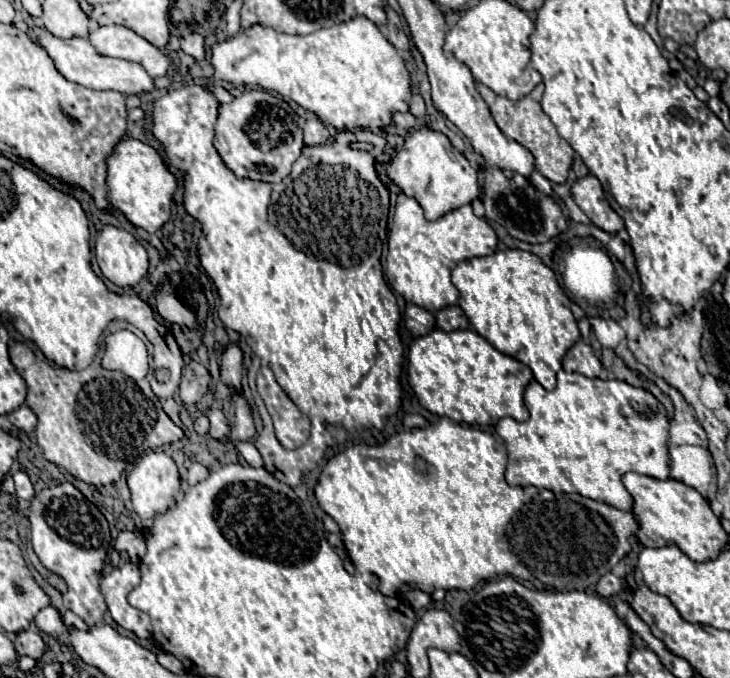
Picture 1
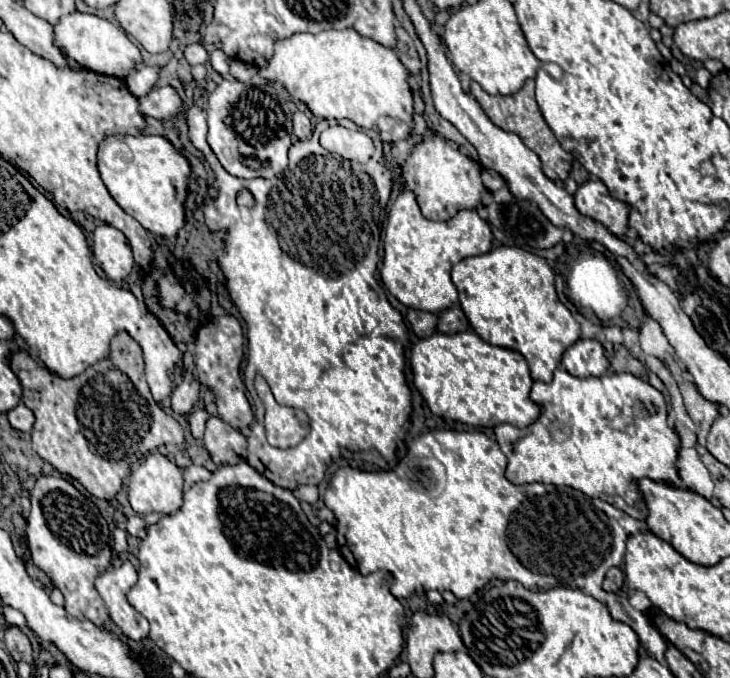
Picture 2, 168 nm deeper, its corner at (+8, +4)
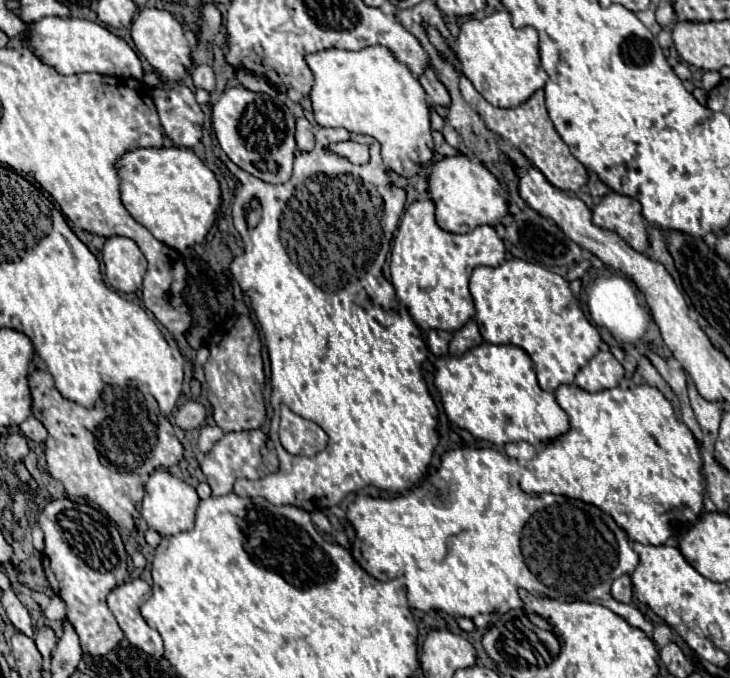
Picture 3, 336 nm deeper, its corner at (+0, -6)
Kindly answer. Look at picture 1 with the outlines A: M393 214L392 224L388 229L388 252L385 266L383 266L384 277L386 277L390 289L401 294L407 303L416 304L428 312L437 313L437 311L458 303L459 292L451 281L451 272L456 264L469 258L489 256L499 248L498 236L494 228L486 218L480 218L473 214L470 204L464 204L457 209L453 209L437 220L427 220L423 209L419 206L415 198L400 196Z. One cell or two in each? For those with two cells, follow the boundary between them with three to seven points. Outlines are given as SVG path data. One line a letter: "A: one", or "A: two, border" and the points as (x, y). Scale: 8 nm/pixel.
A: one

